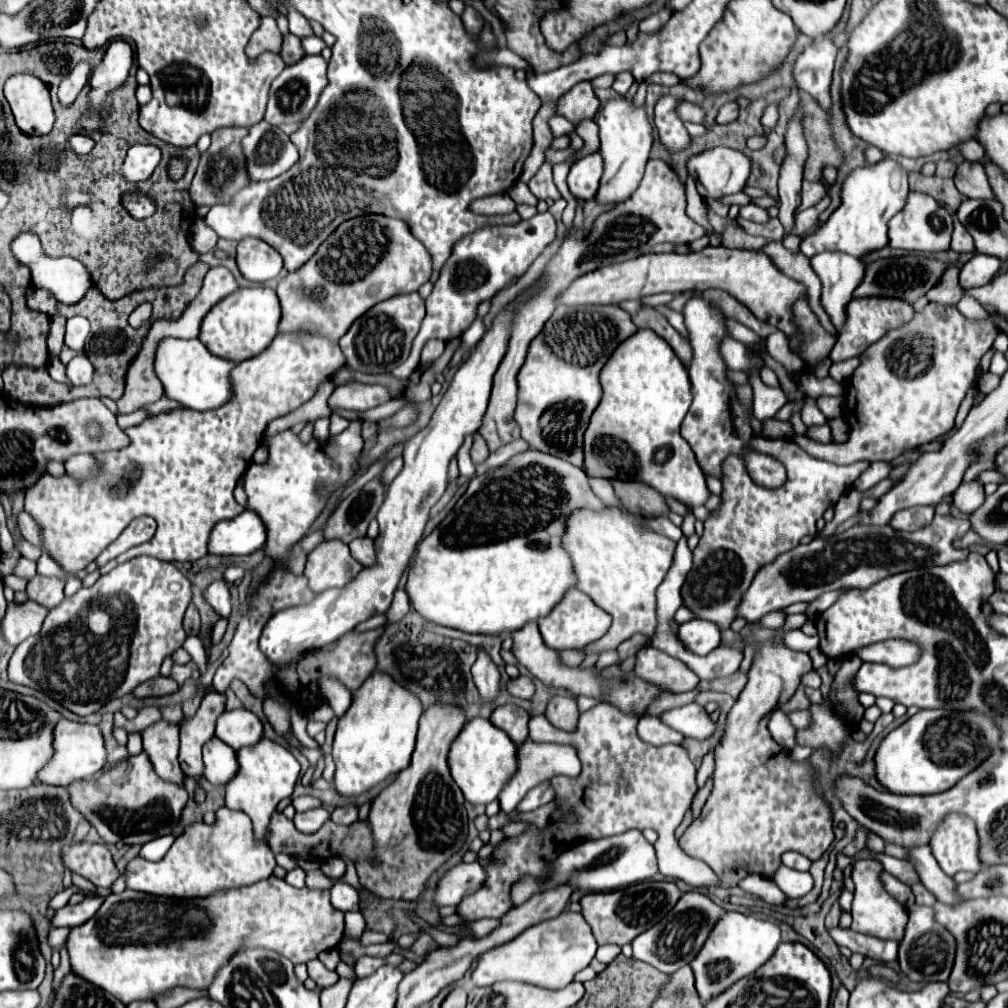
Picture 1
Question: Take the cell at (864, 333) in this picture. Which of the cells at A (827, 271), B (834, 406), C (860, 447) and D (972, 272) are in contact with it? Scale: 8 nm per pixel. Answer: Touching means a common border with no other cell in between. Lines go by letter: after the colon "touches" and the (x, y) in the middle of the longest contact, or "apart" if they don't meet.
A: touches (846, 315)
B: apart
C: touches (885, 333)
D: apart

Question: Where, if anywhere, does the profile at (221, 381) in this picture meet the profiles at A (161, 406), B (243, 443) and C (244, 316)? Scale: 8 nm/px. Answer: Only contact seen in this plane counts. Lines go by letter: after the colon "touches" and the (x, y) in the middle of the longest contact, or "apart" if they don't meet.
A: touches (175, 401)
B: touches (222, 403)
C: touches (212, 353)

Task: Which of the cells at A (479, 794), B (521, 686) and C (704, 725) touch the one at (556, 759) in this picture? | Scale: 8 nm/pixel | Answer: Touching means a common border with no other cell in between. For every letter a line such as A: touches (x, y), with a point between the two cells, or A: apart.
A: touches (512, 775)
B: apart
C: apart

